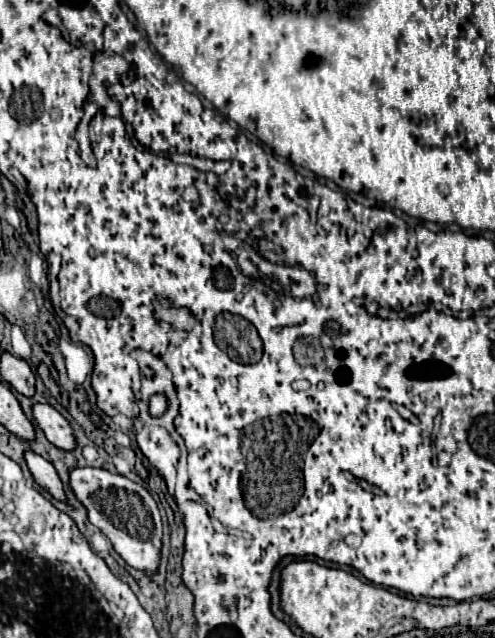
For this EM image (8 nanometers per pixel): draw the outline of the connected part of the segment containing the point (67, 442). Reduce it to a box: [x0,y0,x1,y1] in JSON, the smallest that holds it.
[33,404,77,452]

